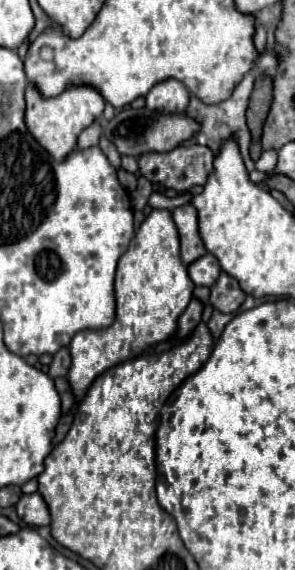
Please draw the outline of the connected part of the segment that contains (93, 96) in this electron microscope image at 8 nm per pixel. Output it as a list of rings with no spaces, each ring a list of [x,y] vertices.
[[[29,84],[27,92],[25,92],[25,102],[27,102],[27,108],[25,108],[27,130],[57,162],[65,160],[77,148],[77,136],[81,134],[81,130],[85,130],[89,124],[93,124],[93,120],[97,116],[101,116],[103,108],[105,108],[103,96],[89,86],[75,86],[55,98],[43,98],[37,92],[37,88],[33,88],[33,84]]]

